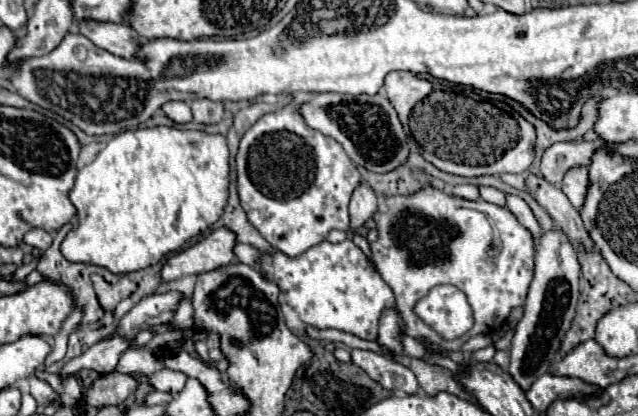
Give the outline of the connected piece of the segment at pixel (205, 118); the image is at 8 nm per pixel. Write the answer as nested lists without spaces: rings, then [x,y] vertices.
[[[193,100],[189,102],[193,120],[199,124],[217,124],[223,118],[223,102],[211,102],[211,100]]]

